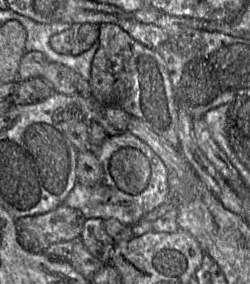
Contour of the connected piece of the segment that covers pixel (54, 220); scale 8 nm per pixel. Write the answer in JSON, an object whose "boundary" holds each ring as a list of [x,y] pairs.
{"boundary":[[[61,204],[49,212],[17,219],[17,239],[25,250],[43,253],[54,243],[79,239],[85,221],[78,209]]]}

